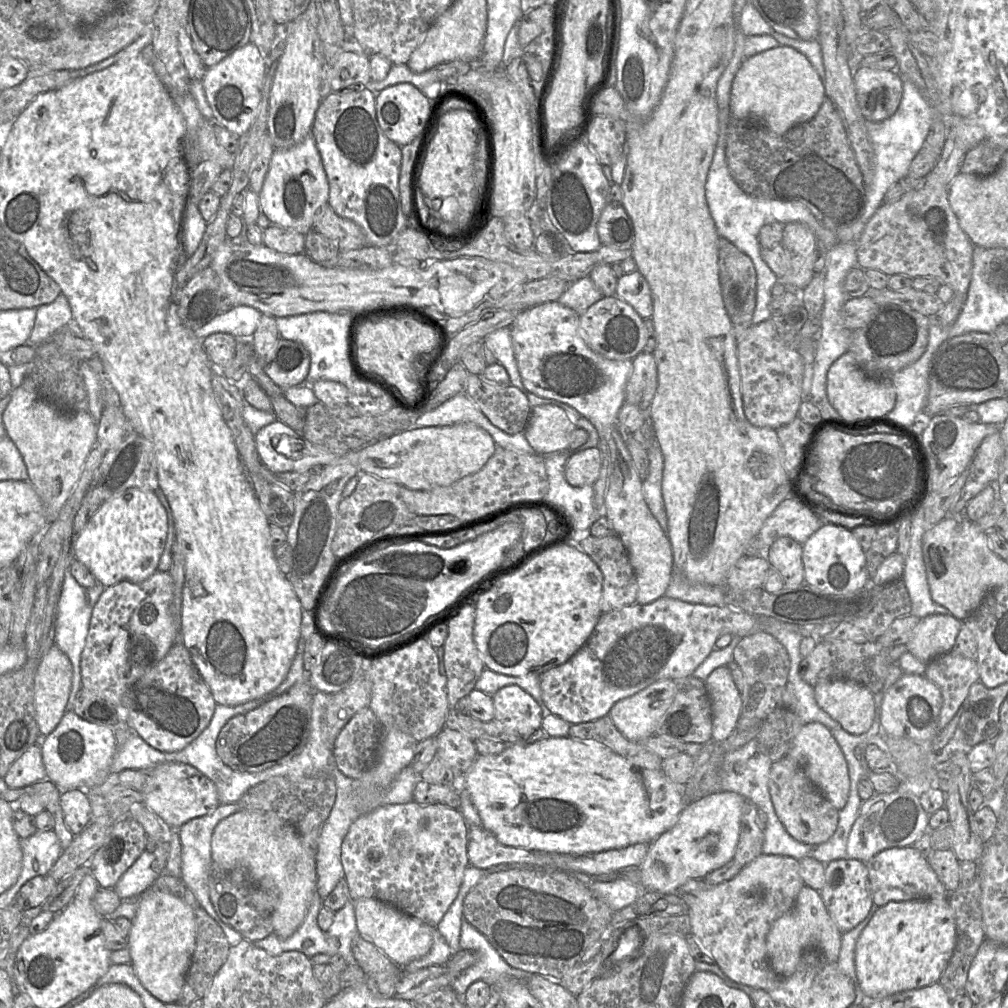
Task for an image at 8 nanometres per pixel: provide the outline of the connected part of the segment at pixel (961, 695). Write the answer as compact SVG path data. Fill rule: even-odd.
M933 614L920 618L910 640L906 644L908 652L927 663L923 676L940 689L942 695L942 706L939 715L940 730L955 716L966 699L971 685L979 681L979 671L975 660L949 652L954 647L961 630L961 622L951 615L943 614Z

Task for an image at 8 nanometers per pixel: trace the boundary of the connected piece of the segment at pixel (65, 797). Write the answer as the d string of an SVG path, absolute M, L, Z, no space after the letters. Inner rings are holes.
M74 789L60 794L64 823L73 837L81 834L91 822L92 810L85 792Z

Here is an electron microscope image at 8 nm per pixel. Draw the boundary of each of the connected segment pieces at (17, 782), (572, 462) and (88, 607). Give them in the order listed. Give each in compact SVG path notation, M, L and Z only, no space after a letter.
M39 744L31 745L18 757L4 777L9 789L22 789L44 779L47 777Z
M598 448L573 453L565 466L565 478L575 487L593 485L602 466L602 455Z
M70 570L65 572L62 591L58 602L58 617L55 635L55 645L70 659L73 667L72 687L67 702L66 711L73 711L78 692L81 689L81 655L85 647L93 609L106 588L96 584L92 588L82 587L72 576Z

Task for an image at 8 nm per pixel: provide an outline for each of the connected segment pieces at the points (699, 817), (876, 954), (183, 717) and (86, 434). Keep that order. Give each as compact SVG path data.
M735 792L712 793L688 803L676 823L651 844L639 866L646 891L676 892L690 879L703 879L734 857L739 841L740 816L746 799Z
M947 900L888 902L877 909L857 940L855 966L859 985L872 1001L936 983L955 945L955 917Z
M177 641L156 666L127 689L116 709L118 721L124 720L147 744L172 753L183 750L208 727L216 705L188 649Z
M26 377L22 384L11 391L11 401L2 415L6 436L19 450L29 475L30 484L43 503L48 524L56 521L59 512L77 484L84 463L96 443L98 424L87 411L65 412L43 399L35 382Z

